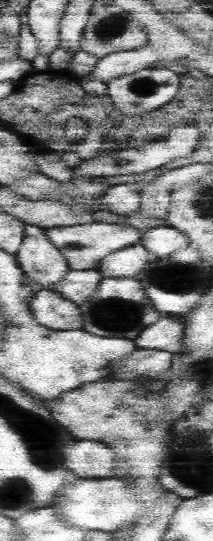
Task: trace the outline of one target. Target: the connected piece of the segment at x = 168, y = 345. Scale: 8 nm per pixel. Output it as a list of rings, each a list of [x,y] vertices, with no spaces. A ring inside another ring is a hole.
[[[169,314],[146,326],[135,342],[141,349],[167,349],[177,353],[183,333],[182,319],[177,314]]]

